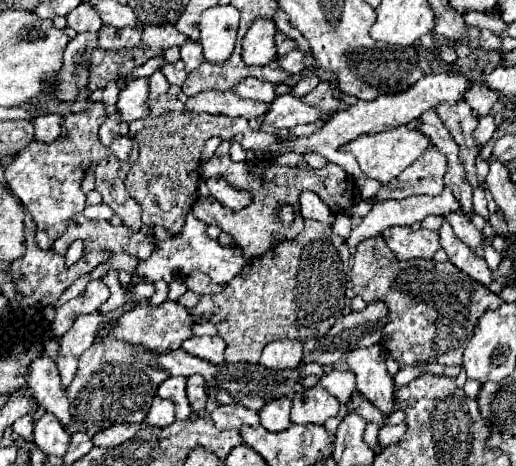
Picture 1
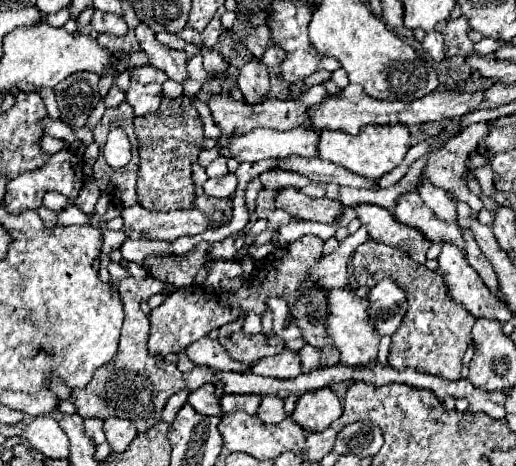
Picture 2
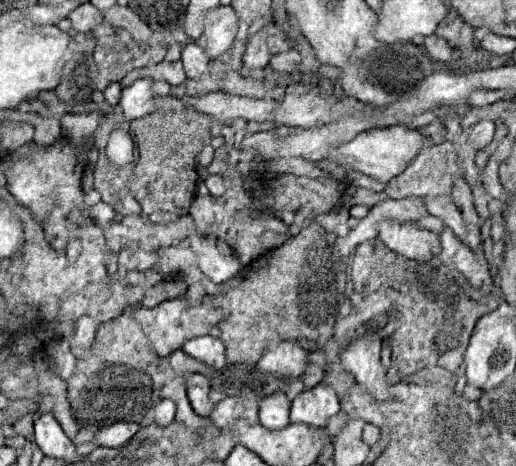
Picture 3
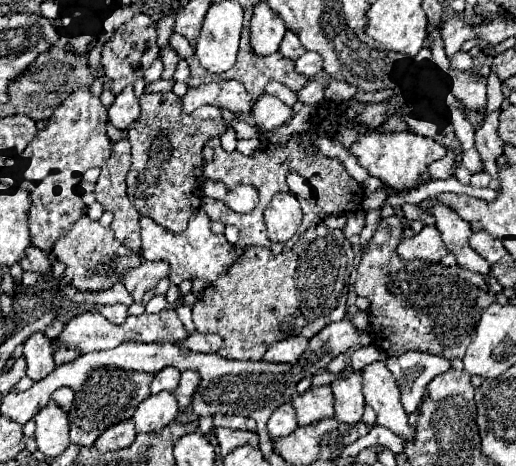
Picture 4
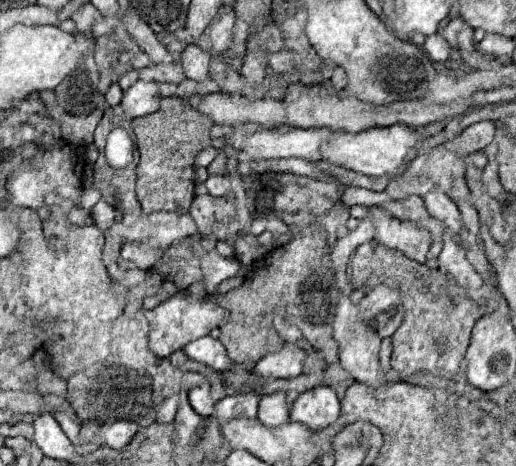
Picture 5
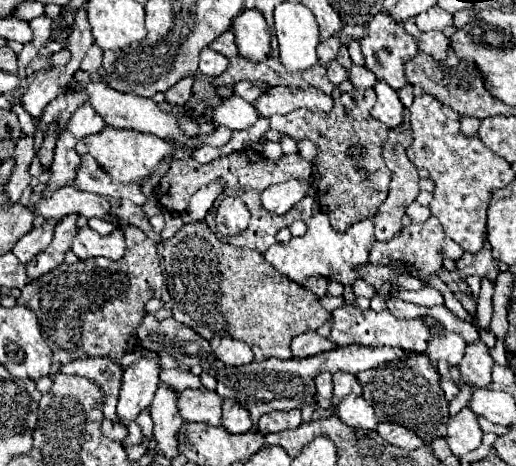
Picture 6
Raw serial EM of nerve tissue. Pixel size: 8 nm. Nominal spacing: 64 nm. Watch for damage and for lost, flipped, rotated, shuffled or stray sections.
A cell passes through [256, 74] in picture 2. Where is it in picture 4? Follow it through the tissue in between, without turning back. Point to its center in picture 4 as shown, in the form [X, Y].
[267, 28]

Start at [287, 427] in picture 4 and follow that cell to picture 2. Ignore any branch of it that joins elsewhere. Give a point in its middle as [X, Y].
[272, 411]

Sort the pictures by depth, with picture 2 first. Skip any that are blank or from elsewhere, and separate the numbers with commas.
2, 5, 3, 1, 6, 4

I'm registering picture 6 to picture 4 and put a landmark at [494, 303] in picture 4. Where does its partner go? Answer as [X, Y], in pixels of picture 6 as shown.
[21, 303]

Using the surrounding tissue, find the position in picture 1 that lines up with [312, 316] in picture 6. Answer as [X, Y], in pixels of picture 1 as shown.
[203, 316]

